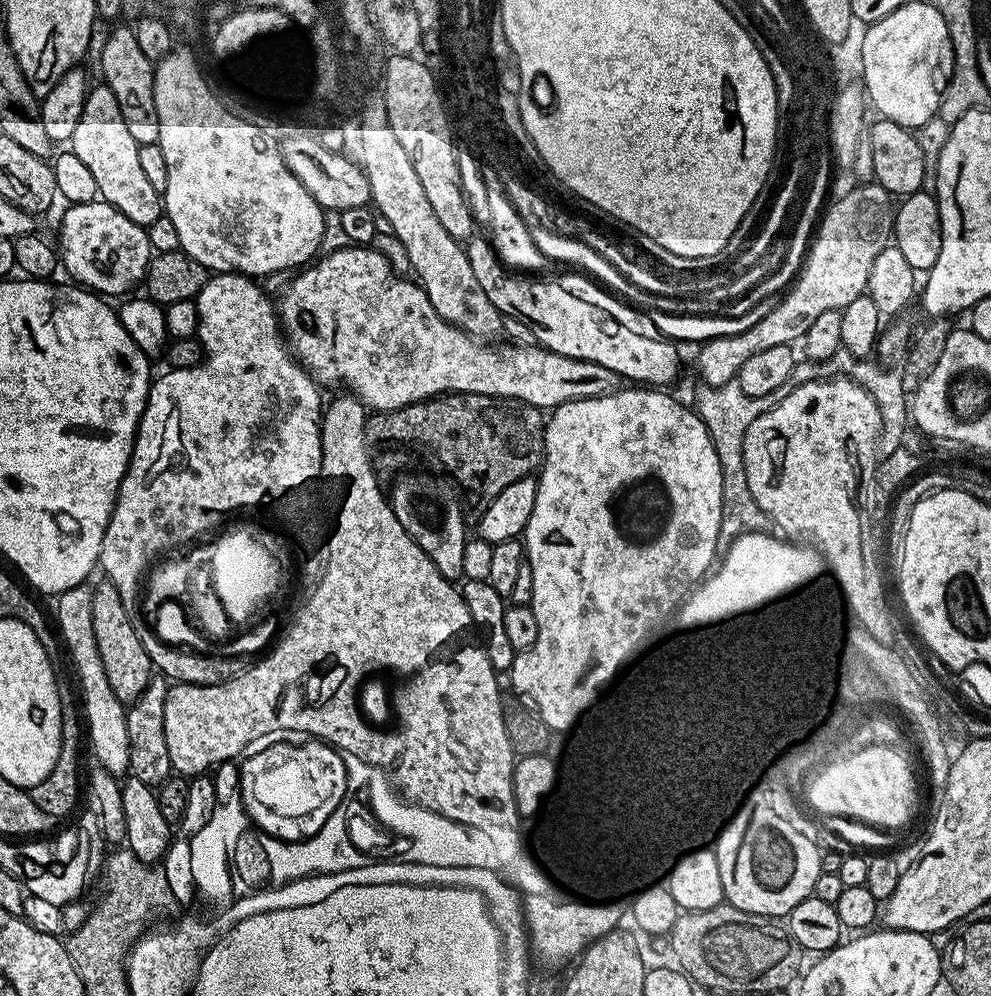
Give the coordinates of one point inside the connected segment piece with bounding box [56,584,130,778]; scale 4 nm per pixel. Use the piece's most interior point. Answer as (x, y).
(104, 717)

